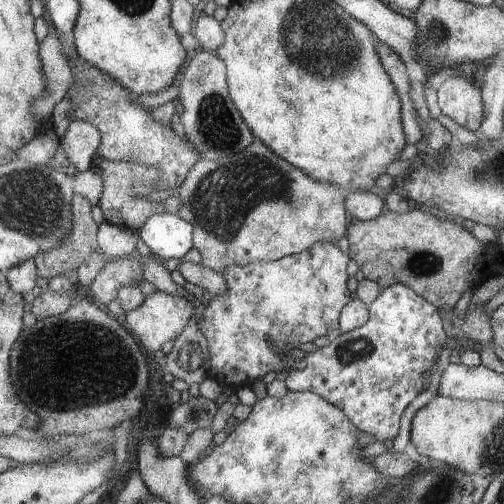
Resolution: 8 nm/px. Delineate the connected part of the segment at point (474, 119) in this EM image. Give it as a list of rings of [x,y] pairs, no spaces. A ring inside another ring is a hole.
[[[443,76],[436,101],[445,117],[472,133],[484,120],[480,90],[464,77]]]

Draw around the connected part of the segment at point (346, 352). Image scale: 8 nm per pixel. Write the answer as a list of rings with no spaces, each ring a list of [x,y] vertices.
[[[401,283],[381,290],[368,304],[368,315],[368,321],[364,325],[346,333],[339,332],[337,336],[330,338],[327,346],[308,348],[303,362],[288,372],[284,382],[287,391],[309,391],[323,397],[340,408],[358,431],[383,441],[385,438],[395,437],[401,412],[427,386],[427,378],[423,374],[432,374],[435,356],[439,354],[439,348],[442,348],[447,337],[437,310],[424,297]]]

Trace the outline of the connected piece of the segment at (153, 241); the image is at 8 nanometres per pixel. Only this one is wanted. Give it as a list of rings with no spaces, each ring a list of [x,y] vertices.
[[[165,212],[152,215],[137,233],[138,237],[149,247],[151,255],[165,262],[169,258],[181,259],[182,256],[189,252],[189,249],[193,247],[192,230],[192,224],[189,224],[188,221],[177,215]]]

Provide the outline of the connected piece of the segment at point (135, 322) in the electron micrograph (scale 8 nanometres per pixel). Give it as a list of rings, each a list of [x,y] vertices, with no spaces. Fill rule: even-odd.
[[[155,290],[143,299],[139,307],[124,313],[122,320],[133,332],[133,336],[141,340],[143,348],[155,351],[159,350],[161,345],[168,340],[177,340],[177,336],[185,328],[187,321],[194,317],[194,312],[197,312],[197,301],[186,300],[180,296],[171,296]]]

